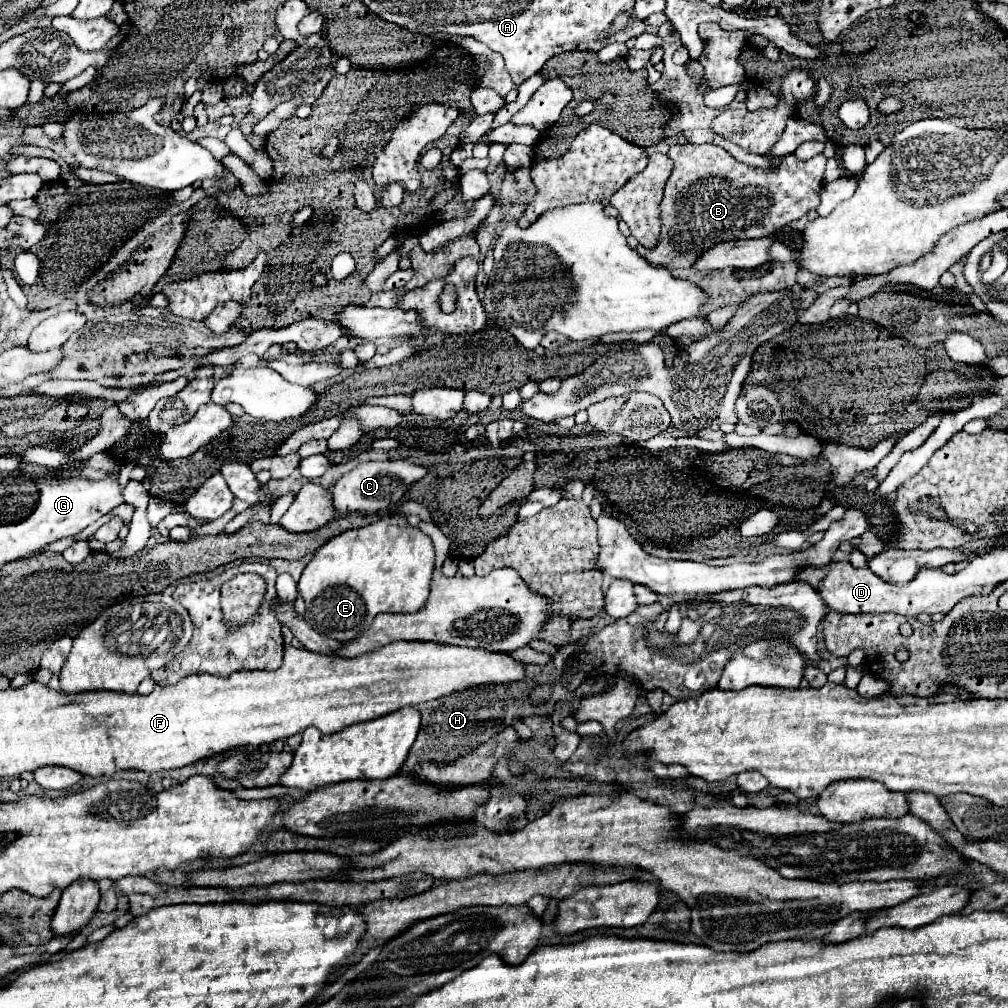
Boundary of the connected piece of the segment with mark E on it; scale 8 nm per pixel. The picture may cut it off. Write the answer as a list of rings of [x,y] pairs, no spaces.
[[[400,515],[380,519],[360,529],[350,529],[338,537],[332,537],[312,555],[308,565],[302,571],[298,581],[298,591],[306,603],[304,619],[318,629],[318,633],[326,633],[326,637],[334,637],[336,641],[348,643],[362,635],[374,621],[378,613],[416,613],[428,601],[430,581],[434,573],[434,545],[426,533],[416,527],[410,527],[408,521]]]

